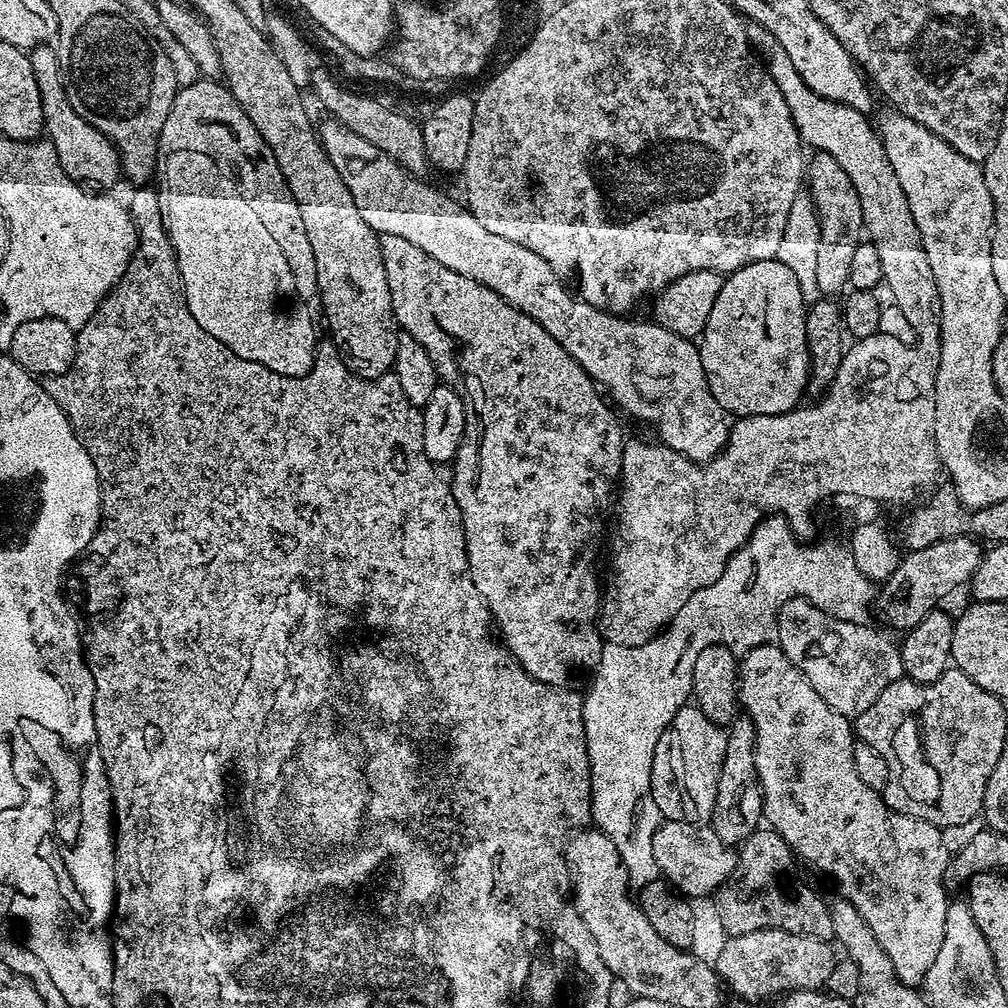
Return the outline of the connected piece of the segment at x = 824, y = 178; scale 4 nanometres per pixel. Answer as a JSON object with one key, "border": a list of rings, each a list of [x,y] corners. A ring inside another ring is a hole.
{"border":[[[816,152],[807,161],[806,176],[812,180],[812,205],[816,207],[816,216],[820,219],[820,241],[818,242],[818,290],[821,297],[836,298],[849,287],[850,265],[854,258],[854,250],[865,239],[862,206],[858,202],[858,194],[846,178],[846,170],[830,158],[830,154]],[[844,288],[844,289],[843,289]],[[841,291],[841,292],[840,292]],[[840,292],[840,293],[839,293]]]}

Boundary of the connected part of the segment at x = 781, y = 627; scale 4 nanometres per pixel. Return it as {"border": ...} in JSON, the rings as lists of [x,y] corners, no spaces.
{"border":[[[791,600],[782,606],[776,619],[776,640],[791,664],[818,691],[818,696],[836,713],[851,720],[868,710],[890,683],[904,676],[904,663],[895,639],[892,641],[890,637],[875,632],[868,624],[855,624],[834,618],[815,608],[809,600]]]}

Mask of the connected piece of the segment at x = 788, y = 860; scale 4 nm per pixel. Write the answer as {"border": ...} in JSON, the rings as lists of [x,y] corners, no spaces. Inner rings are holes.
{"border":[[[761,826],[745,838],[738,848],[732,877],[714,893],[716,916],[729,937],[773,928],[819,940],[833,939],[829,901],[800,881],[796,864],[798,860],[792,847],[772,827]]]}

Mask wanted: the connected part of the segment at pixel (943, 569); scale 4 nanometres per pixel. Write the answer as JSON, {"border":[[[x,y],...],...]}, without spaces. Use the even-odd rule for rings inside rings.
{"border":[[[955,536],[949,540],[934,542],[922,550],[911,550],[901,559],[900,565],[887,574],[888,581],[879,585],[878,595],[874,601],[875,611],[892,628],[907,630],[918,626],[926,614],[941,607],[944,599],[959,584],[967,585],[974,570],[978,570],[982,548],[971,536]]]}

